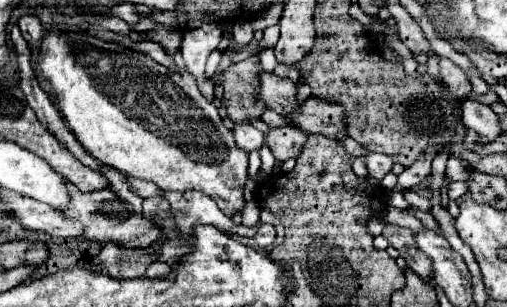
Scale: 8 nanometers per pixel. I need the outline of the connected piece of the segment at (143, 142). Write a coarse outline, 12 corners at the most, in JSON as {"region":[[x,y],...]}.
{"region":[[44,33],[36,71],[80,145],[244,209],[248,153],[190,73]]}

